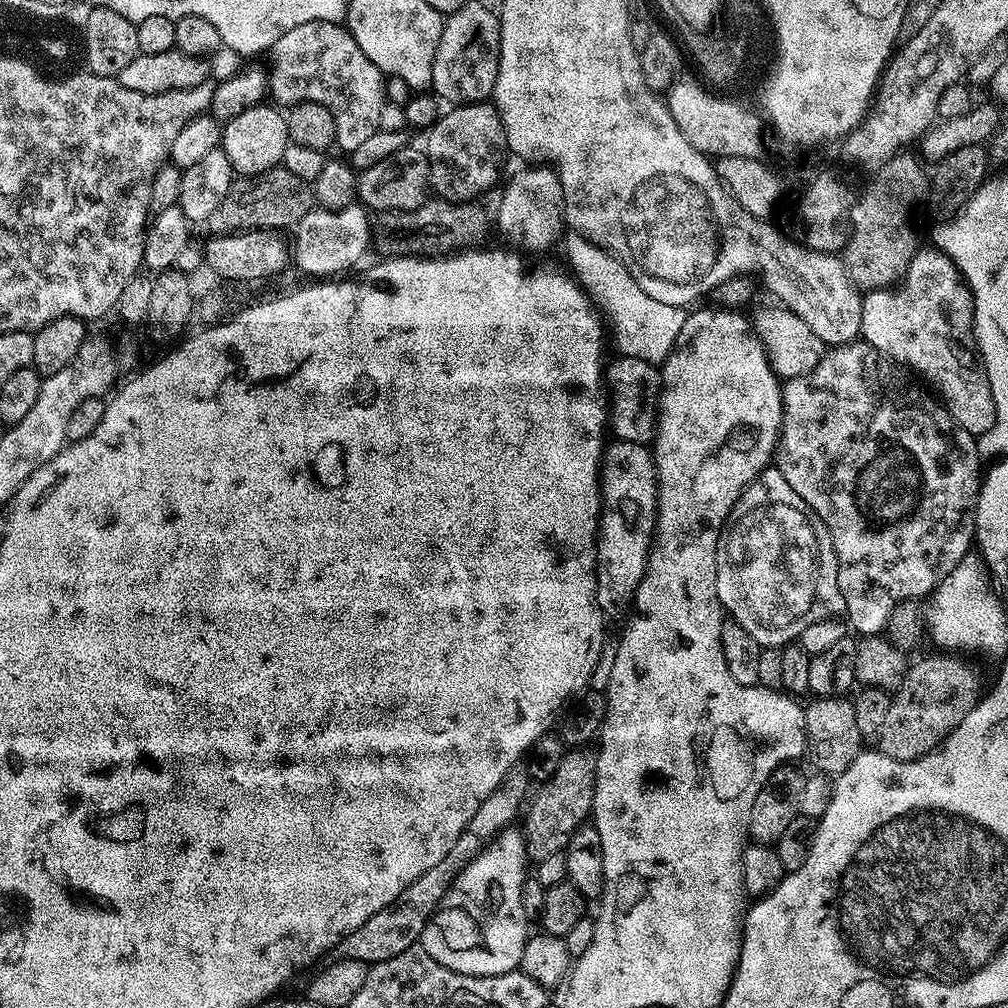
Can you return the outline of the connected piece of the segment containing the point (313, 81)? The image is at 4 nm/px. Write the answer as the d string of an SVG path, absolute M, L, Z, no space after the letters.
M315 20L294 30L286 30L278 42L267 53L266 77L270 96L280 106L301 104L309 100L326 106L334 114L336 144L341 153L351 154L370 138L370 134L380 131L378 118L386 103L384 95L384 73L362 54L362 46L354 42L343 23L330 20Z

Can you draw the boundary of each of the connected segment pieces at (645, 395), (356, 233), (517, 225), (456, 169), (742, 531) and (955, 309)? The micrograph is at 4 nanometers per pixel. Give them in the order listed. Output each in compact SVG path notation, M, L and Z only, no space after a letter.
M617 355L606 364L606 424L616 440L651 445L656 430L661 369L639 358Z
M359 203L337 212L317 207L295 224L294 232L296 241L291 241L290 252L294 257L295 267L297 264L306 275L312 276L308 278L332 278L337 274L347 273L344 271L351 264L358 263L363 258L364 251L370 248L370 216Z
M524 166L503 185L502 206L498 206L496 228L517 249L544 252L559 241L564 224L564 195L558 174L547 166Z
M492 102L483 104L462 104L452 106L441 115L440 121L427 129L428 148L428 182L431 191L439 199L451 200L453 204L461 204L464 200L475 200L486 190L497 187L500 167L504 164L504 156L508 152L508 143L500 115L496 112L496 105Z
M769 466L738 498L724 525L716 551L718 598L727 615L737 620L765 648L780 648L795 641L797 628L810 622L830 620L844 612L838 586L838 562L830 534L821 520L798 498L794 486L786 482L779 467Z
M927 246L928 248L921 247L917 251L916 256L910 262L910 266L906 270L904 279L900 281L899 285L893 287L891 290L887 288L879 288L867 293L862 299L862 326L860 327L860 336L864 343L874 346L881 354L887 356L889 360L900 366L908 364L910 369L915 375L920 374L922 379L934 392L938 392L937 397L952 416L952 420L956 424L962 426L964 430L972 436L979 438L981 434L986 433L994 426L996 421L996 411L994 410L994 398L990 391L989 378L983 370L983 365L980 363L977 353L973 351L970 345L973 343L974 337L972 335L972 291L965 284L963 276L960 275L959 270L956 268L954 261L945 254L945 252L937 250L935 247Z

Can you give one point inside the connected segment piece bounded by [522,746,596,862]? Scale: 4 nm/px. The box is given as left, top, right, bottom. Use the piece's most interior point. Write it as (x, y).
(563, 801)

